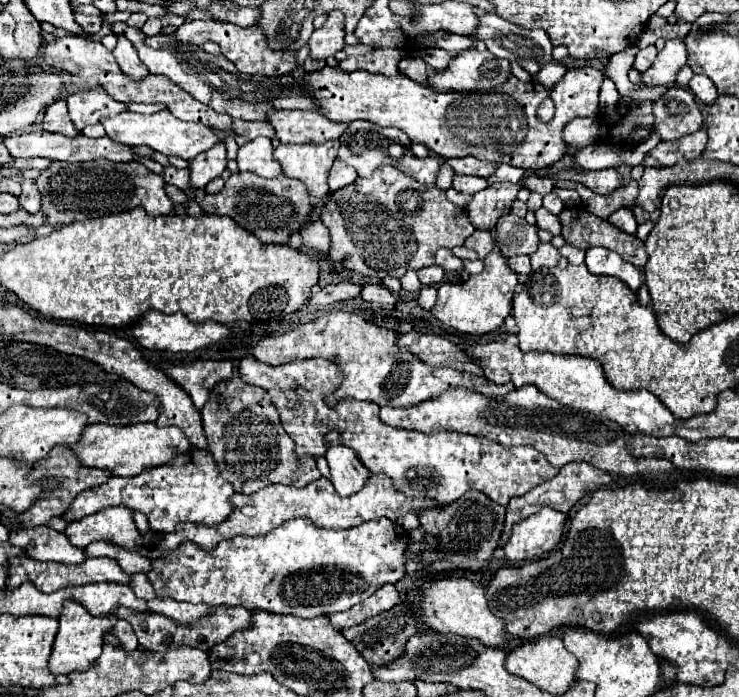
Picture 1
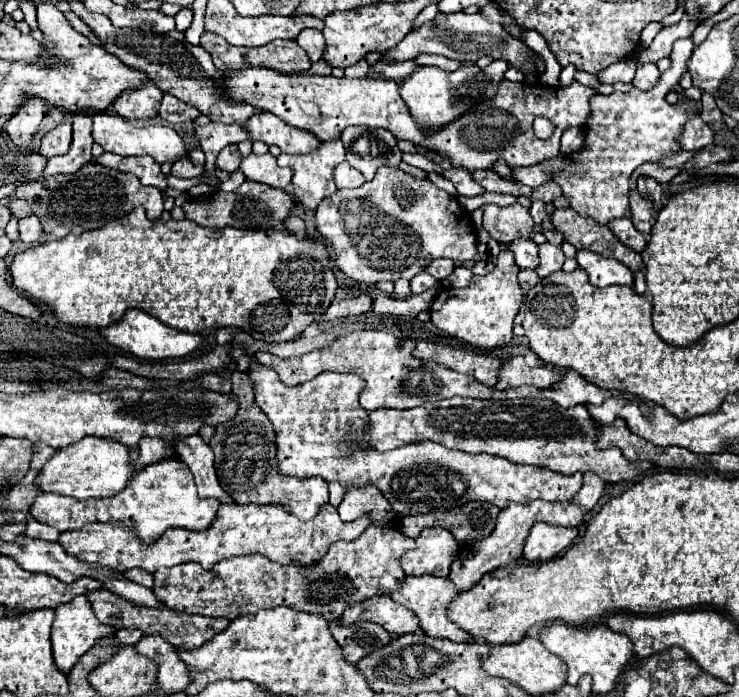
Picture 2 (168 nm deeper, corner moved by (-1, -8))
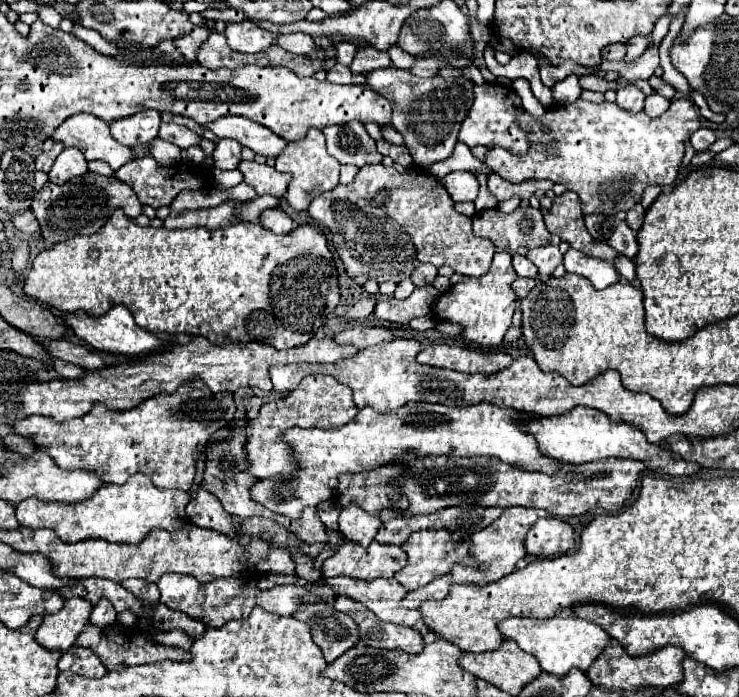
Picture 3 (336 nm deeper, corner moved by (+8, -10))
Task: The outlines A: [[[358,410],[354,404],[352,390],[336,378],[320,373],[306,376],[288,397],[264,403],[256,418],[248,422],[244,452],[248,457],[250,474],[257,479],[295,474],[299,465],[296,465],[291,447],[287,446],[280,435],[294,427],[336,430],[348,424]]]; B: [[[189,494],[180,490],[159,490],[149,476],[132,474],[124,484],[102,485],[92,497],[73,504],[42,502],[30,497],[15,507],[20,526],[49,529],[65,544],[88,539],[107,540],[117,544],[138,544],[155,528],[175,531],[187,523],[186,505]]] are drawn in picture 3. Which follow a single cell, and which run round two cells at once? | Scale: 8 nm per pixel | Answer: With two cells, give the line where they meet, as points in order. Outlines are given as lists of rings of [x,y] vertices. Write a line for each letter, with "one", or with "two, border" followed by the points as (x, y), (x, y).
A: one
B: one

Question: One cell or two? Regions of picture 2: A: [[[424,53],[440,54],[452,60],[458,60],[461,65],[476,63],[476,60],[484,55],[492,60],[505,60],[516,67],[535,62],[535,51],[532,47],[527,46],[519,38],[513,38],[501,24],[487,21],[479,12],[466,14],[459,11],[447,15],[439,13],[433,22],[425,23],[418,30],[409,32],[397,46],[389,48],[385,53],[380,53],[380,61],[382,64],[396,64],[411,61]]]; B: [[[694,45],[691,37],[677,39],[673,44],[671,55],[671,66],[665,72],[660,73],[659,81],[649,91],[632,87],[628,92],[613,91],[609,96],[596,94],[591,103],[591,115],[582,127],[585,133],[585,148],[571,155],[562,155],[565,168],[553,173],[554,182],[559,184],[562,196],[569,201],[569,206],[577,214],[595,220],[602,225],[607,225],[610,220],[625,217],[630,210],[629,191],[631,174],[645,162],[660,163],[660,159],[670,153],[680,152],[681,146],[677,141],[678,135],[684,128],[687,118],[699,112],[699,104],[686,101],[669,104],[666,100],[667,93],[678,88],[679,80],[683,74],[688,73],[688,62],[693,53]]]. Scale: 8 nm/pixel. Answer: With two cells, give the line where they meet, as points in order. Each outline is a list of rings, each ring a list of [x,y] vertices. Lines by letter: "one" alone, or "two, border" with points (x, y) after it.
A: one
B: one

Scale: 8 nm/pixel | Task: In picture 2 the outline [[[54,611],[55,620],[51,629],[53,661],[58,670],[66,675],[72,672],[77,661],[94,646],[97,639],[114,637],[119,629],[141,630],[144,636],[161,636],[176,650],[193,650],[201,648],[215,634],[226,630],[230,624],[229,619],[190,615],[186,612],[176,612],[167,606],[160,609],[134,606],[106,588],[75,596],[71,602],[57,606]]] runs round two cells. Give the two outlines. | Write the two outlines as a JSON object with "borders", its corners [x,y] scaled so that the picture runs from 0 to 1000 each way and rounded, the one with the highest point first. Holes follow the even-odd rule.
{"borders":[[[[143,844],[127,846],[118,852],[118,859],[123,865],[126,879],[130,887],[149,900],[161,902],[185,902],[194,907],[195,912],[218,912],[221,918],[233,924],[238,933],[261,933],[272,930],[275,924],[283,921],[291,912],[298,910],[310,898],[310,888],[300,885],[280,885],[271,882],[257,882],[252,878],[238,878],[222,869],[217,874],[192,872],[173,865]]],[[[118,854],[101,855],[96,864],[77,869],[73,877],[74,890],[69,902],[72,948],[85,967],[93,968],[93,964],[97,964],[97,958],[104,954],[104,948],[127,927],[131,917],[139,918],[141,915],[154,914],[156,907],[158,907],[157,901],[138,895],[130,887]]]]}

